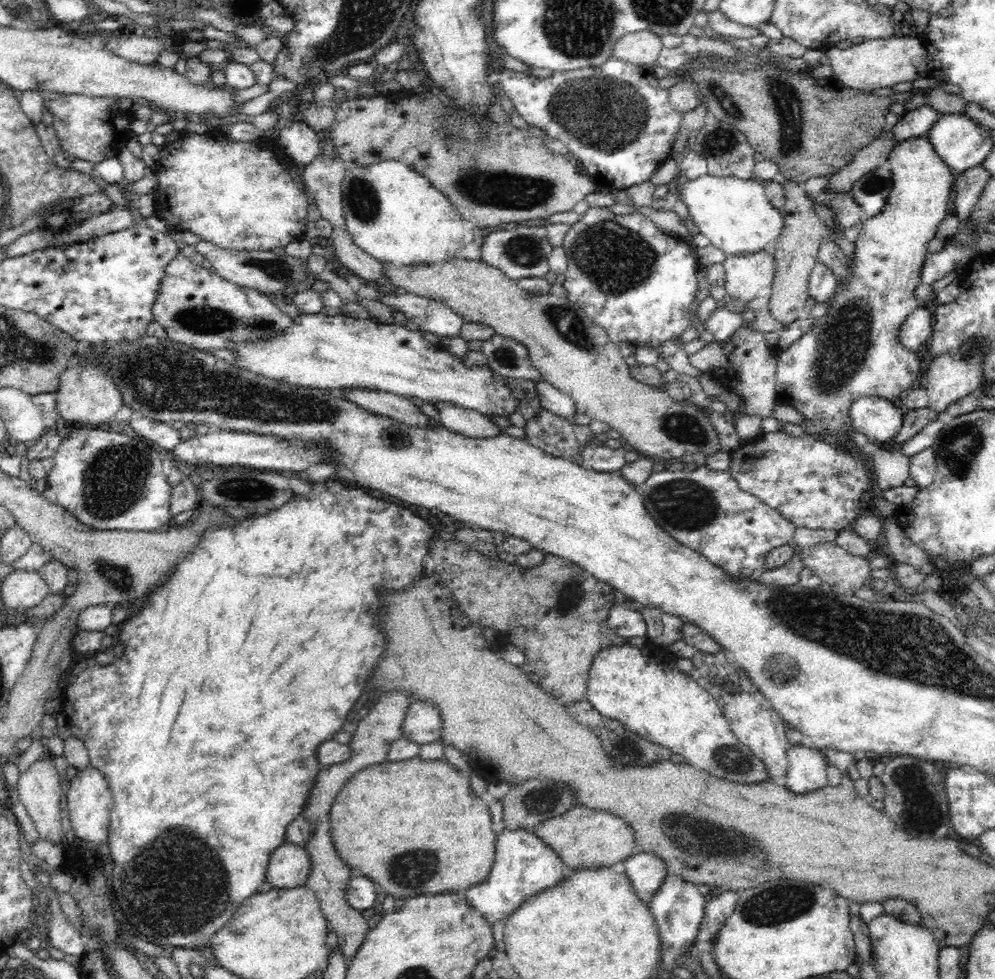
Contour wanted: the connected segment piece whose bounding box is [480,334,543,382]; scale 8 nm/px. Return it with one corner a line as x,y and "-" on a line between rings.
496,334
480,348
489,361
490,369
502,377
542,382
542,374
532,364
528,349
519,342

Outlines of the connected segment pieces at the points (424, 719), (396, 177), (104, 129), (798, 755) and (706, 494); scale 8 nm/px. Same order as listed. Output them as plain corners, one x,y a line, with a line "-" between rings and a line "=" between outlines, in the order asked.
413,701
402,723
402,737
416,744
440,742
442,732
441,711
433,702
=
382,159
370,166
351,167
342,181
342,202
348,236
366,254
392,266
418,266
456,258
464,244
474,240
476,228
454,212
454,205
428,179
397,159
=
58,93
56,99
44,100
44,107
54,117
52,125
65,154
88,162
102,162
105,158
114,157
117,151
133,138
130,124
134,114
120,111
114,105
114,102
119,99
118,97
=
789,745
786,788
796,794
808,794
827,785
829,757
818,749
=
700,465
695,470
653,472
637,486
650,517
674,540
698,551
730,578
757,579
767,569
765,560
772,548
788,544
794,538
795,526
778,511
766,506
759,498
741,489
736,478
726,470
712,470

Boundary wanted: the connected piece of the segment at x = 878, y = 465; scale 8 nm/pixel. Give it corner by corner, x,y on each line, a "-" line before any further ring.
881,449
874,452
874,476
883,491
902,486
909,477
910,457
900,450

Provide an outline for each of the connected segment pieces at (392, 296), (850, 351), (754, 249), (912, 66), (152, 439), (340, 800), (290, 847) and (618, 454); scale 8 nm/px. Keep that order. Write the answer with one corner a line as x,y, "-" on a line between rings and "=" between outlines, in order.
397,291
396,293
382,294
381,303
389,306
390,310
400,311
412,324
420,328
420,331
431,332
438,336
458,336
464,318
460,318
449,306
431,298
=
926,135
900,141
892,149
888,159
890,161
888,165
889,170
892,174
892,188
888,202
886,206
883,206
880,214
875,214
867,218
864,224
861,224
862,230
860,230
860,234
856,236
858,240
856,240
856,254
854,254
854,258
852,258
852,270
849,270
848,266
847,279
840,283
836,290
834,290
834,296
832,296
830,302
828,302
829,309
827,313
816,318
816,322
814,322
794,344
777,355
777,401
781,404
796,408
796,411
800,412
800,415
804,414
806,418
810,418
810,420
808,420
806,424
802,424
801,427
804,428
804,431
809,436
810,434
816,436
818,441
824,440
824,438
836,438
836,440
840,440
840,442
850,442
848,434
844,434
844,432
856,432
853,429
853,420
850,419
850,406
858,402
860,398
870,398
874,396
886,398
894,403
898,397
903,396
905,392
911,389
912,382
920,378
923,373
920,369
920,361
922,360
920,353
910,351
905,346
902,346
897,339
898,331
901,329
902,323
906,320
906,317
908,317
916,307
922,306
922,303
914,296
913,292
916,286
921,283
922,265
924,264
926,255
929,254
926,249
927,244
935,237
937,226
948,216
948,202
950,202
952,186
955,184
955,172
934,152
934,147
932,147
=
702,176
698,180
688,180
678,183
678,197
688,207
688,214
699,228
700,232
710,239
712,246
720,248
726,255
738,257
742,255
757,253
759,250
771,250
781,233
784,215
780,209
770,204
765,195
765,184
758,180
741,180
734,176
=
915,33
909,36
866,40
846,49
834,46
825,51
825,61
832,66
831,79
839,80
846,88
868,93
872,93
876,88
892,87
899,82
913,82
928,74
927,49
924,40
=
132,418
127,421
129,427
136,432
138,438
149,444
173,450
182,442
180,431
172,427
171,423
158,422
150,418
=
419,756
410,760
384,761
372,766
363,767
342,786
329,812
332,842
340,859
353,871
379,884
382,890
396,899
415,898
421,895
442,894
442,890
469,890
472,886
482,883
491,872
495,862
496,833
492,831
492,819
486,805
486,798
478,797
471,789
470,776
463,776
446,759
424,761
=
284,843
274,850
266,870
266,889
290,889
305,886
313,869
310,852
304,845
=
591,442
584,446
581,451
583,464
588,470
595,470
603,473
618,472
625,464
626,447
612,450
603,444

